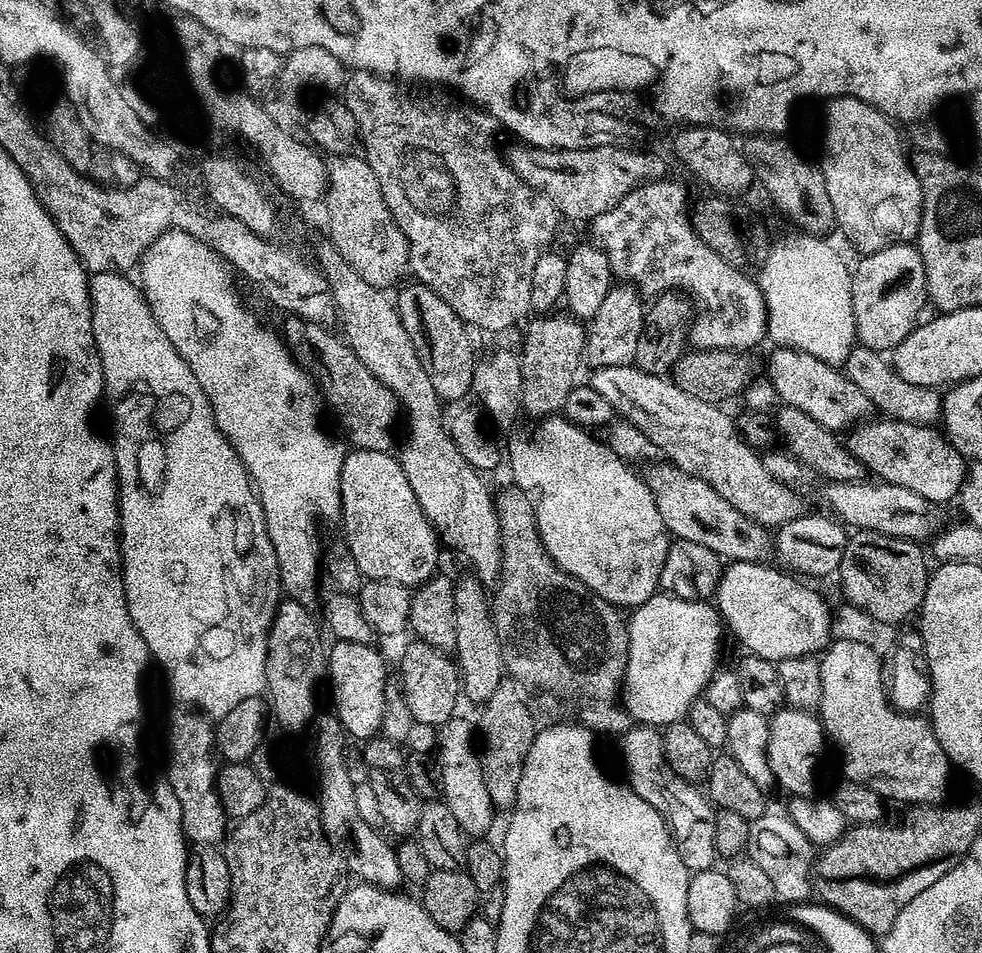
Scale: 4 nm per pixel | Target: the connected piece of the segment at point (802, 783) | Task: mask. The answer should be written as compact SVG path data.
M787 706L773 712L768 722L768 761L776 784L792 796L811 797L816 788L816 776L812 771L823 744L826 744L826 733L819 715Z

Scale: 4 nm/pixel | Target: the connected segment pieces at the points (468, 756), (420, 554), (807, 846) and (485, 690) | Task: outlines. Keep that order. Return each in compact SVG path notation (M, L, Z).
M453 718L445 722L438 732L438 779L442 789L442 799L448 805L450 814L458 818L458 826L469 837L480 838L492 824L494 805L484 776L481 753L472 745L474 724L468 720Z
M356 448L338 468L339 503L344 503L344 528L348 531L347 555L356 563L357 570L365 581L398 582L419 586L431 576L437 575L436 563L440 560L440 548L436 529L426 518L410 482L402 470L399 459L391 451L379 452Z
M765 810L756 820L748 825L750 838L746 849L747 859L758 862L762 870L770 877L770 882L774 882L774 890L779 899L785 902L804 902L813 895L814 892L814 845L808 841L806 834L794 826L794 822L786 814L780 816L772 810Z
M468 576L456 584L454 596L455 642L454 654L461 675L463 695L477 704L488 701L505 677L501 643L494 628L491 603L485 590L475 577Z

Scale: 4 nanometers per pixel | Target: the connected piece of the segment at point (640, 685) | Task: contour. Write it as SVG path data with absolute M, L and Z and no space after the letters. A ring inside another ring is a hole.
M660 590L640 607L631 609L626 623L628 661L622 707L644 726L663 726L685 719L689 706L701 699L708 679L719 665L720 643L726 637L719 611L703 599L687 600Z

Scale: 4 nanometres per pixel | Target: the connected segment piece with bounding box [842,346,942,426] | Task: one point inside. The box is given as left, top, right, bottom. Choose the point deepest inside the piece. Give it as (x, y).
(900, 400)

